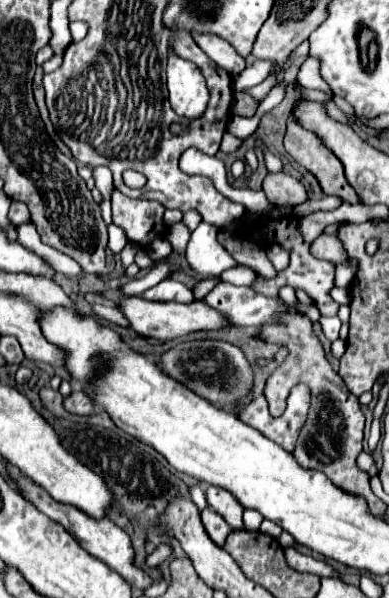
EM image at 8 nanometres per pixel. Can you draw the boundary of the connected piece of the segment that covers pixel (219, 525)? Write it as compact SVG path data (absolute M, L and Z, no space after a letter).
M205 507L201 511L201 519L203 519L203 525L205 525L209 537L221 547L225 543L225 537L231 533L231 527L227 525L227 521L219 513L215 513L211 507Z

